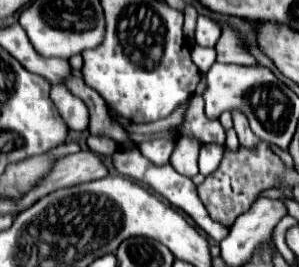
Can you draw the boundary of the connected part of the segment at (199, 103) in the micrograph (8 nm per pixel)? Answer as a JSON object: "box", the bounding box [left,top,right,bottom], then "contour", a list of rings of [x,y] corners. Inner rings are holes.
{"box":[170,95,224,143],"contour":[[[200,95],[190,97],[190,105],[186,109],[184,121],[174,129],[170,141],[178,141],[180,137],[192,137],[200,143],[224,143],[224,129],[218,119],[208,119],[204,113],[204,99]]]}

